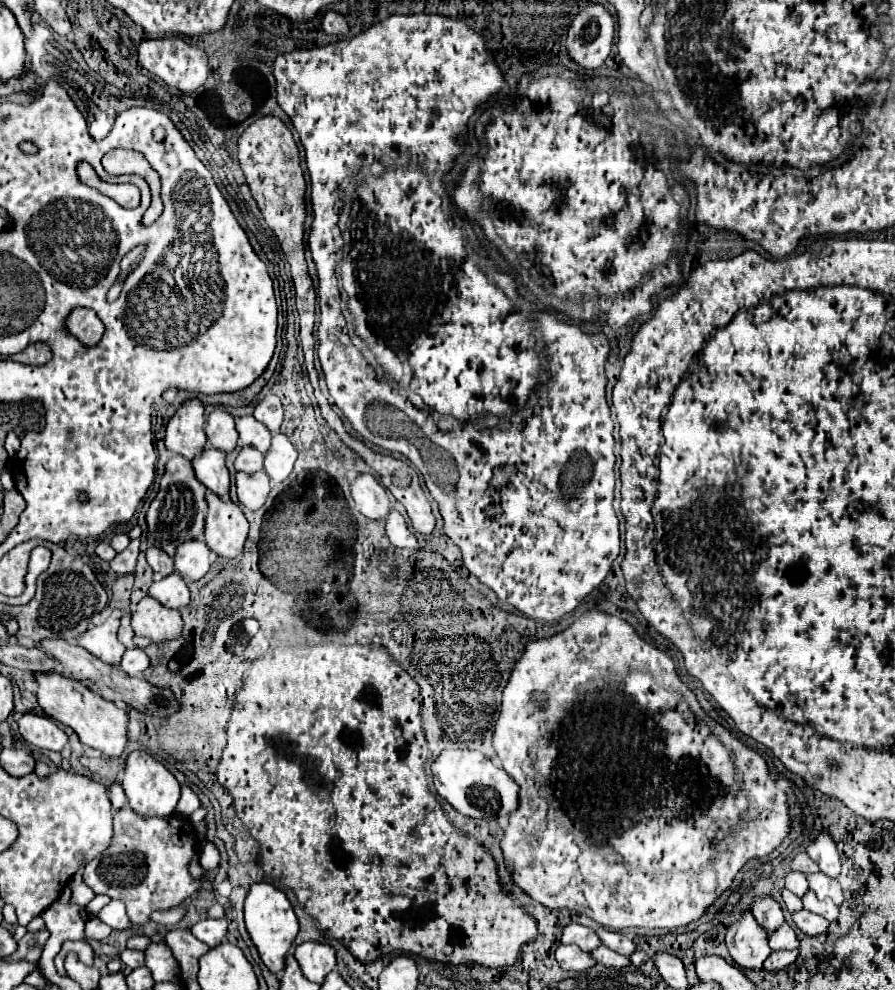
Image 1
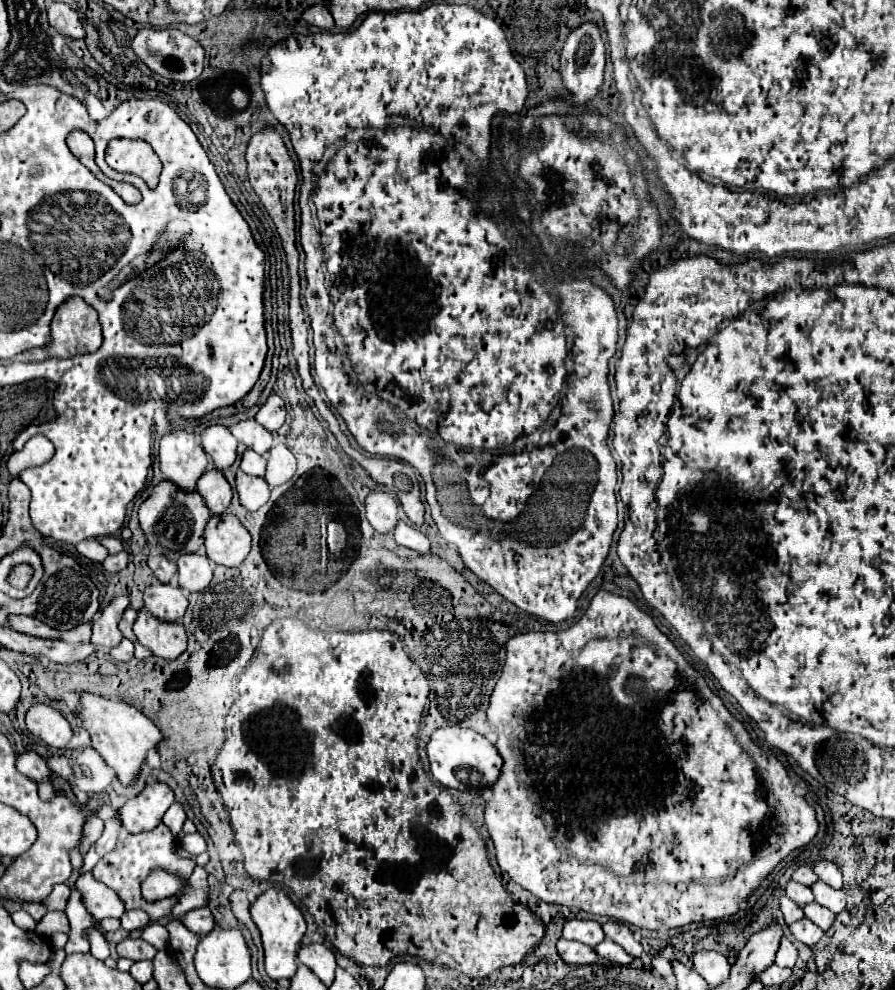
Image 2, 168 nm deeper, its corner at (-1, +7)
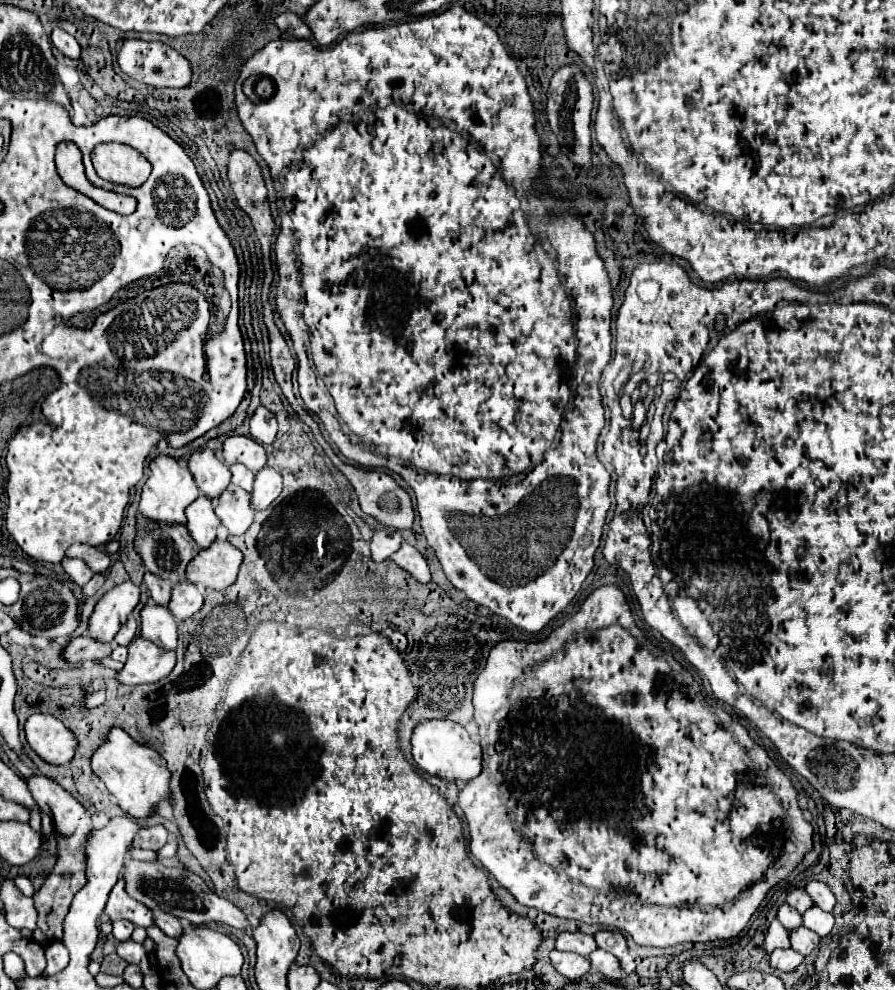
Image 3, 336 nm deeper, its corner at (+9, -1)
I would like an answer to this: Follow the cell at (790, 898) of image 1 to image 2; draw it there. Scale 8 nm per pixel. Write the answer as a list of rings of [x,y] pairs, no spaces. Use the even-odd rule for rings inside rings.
[[[787,896],[781,898],[781,912],[785,918],[785,924],[789,926],[791,922],[797,922],[803,918],[803,910],[799,906],[795,906],[795,902],[791,902]]]

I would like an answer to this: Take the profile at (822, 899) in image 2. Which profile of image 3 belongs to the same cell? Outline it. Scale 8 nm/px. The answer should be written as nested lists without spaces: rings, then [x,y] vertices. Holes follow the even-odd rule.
[[[811,906],[811,908],[803,914],[803,924],[805,924],[809,930],[817,932],[819,936],[827,936],[827,934],[833,930],[833,922],[835,922],[835,920],[833,920],[833,914],[821,910],[819,906]]]

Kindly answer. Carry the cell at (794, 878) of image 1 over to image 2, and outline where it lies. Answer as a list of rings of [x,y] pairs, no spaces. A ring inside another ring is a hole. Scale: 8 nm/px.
[[[793,880],[787,884],[785,894],[787,894],[795,904],[799,904],[801,908],[803,908],[805,904],[811,904],[811,902],[813,902],[813,892],[807,890],[805,886],[799,886],[799,884],[793,882]]]

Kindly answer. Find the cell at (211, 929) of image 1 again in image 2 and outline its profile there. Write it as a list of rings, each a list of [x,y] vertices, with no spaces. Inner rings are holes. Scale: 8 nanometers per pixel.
[[[195,908],[187,914],[183,914],[181,922],[183,922],[183,926],[187,926],[187,930],[191,930],[199,936],[205,936],[215,928],[215,920],[213,920],[213,914],[209,908],[199,908],[199,910]]]

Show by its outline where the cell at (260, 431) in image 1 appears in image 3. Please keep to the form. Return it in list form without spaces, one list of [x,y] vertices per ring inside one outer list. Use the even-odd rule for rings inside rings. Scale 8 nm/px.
[[[229,436],[223,442],[221,460],[227,466],[231,466],[235,462],[241,462],[253,472],[261,470],[267,464],[265,448],[259,442],[255,442],[253,438],[249,438],[249,436]]]

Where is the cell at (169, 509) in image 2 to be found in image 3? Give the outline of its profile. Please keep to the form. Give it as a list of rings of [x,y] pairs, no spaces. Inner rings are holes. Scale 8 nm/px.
[[[137,512],[137,536],[135,536],[135,552],[141,556],[145,568],[165,580],[179,582],[185,580],[185,568],[189,560],[199,552],[199,546],[193,542],[191,534],[185,526],[157,526],[157,530],[149,530],[145,526],[145,518],[141,518],[141,512]]]

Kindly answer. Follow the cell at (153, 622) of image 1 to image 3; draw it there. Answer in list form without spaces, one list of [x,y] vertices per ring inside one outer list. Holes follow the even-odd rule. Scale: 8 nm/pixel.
[[[135,636],[129,644],[129,656],[125,668],[117,674],[123,684],[149,684],[165,678],[175,666],[175,650],[161,650],[161,646]]]

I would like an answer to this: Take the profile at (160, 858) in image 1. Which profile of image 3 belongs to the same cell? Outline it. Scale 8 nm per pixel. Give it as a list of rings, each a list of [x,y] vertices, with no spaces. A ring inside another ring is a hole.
[[[119,878],[119,882],[113,886],[109,900],[105,904],[105,914],[111,920],[121,920],[121,918],[131,920],[135,926],[143,926],[143,928],[153,926],[153,912],[143,904],[139,904],[137,900],[129,898],[129,894],[125,892],[123,878]]]

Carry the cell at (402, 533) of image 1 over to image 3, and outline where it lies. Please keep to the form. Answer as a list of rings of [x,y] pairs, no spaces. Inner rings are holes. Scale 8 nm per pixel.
[[[403,542],[401,550],[397,550],[397,552],[391,556],[391,560],[393,560],[397,566],[401,566],[403,570],[411,572],[419,582],[429,582],[429,580],[431,580],[429,566],[427,566],[425,558],[421,556],[421,552],[419,552],[415,546]]]

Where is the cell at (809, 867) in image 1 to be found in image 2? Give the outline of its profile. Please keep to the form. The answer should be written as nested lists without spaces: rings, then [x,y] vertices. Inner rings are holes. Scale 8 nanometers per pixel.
[[[799,866],[799,868],[795,870],[795,874],[793,874],[793,880],[799,882],[799,884],[803,884],[803,886],[809,886],[809,888],[811,888],[819,878],[817,878],[817,874],[813,872],[811,866]]]

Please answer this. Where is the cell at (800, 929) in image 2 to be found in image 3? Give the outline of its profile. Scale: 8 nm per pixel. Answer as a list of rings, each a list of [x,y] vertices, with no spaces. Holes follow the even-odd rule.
[[[789,948],[789,950],[773,950],[773,954],[771,954],[771,966],[779,968],[779,970],[785,970],[785,972],[795,970],[803,960],[805,960],[805,956],[797,954],[793,948]]]

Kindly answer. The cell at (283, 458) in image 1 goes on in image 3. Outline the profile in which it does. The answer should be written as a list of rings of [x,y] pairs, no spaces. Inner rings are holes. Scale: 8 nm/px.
[[[265,466],[255,474],[255,486],[253,486],[253,498],[251,504],[255,510],[267,508],[279,494],[281,494],[281,472],[277,468]]]

